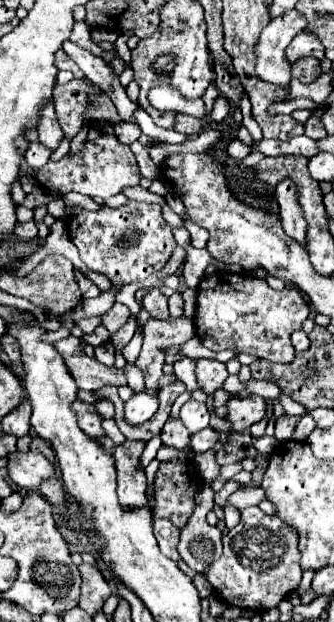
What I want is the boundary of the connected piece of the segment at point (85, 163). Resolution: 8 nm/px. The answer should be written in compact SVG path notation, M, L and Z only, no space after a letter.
M102 134L92 142L86 140L82 152L66 154L58 162L50 160L42 168L30 168L26 164L26 160L22 160L20 172L28 174L28 176L34 176L42 184L42 188L46 188L50 192L58 192L58 194L80 192L80 194L98 196L98 198L104 198L104 200L110 198L110 196L120 194L122 188L126 188L126 186L136 186L142 178L132 150L126 144L120 144L116 140L116 136L112 136L112 134Z

